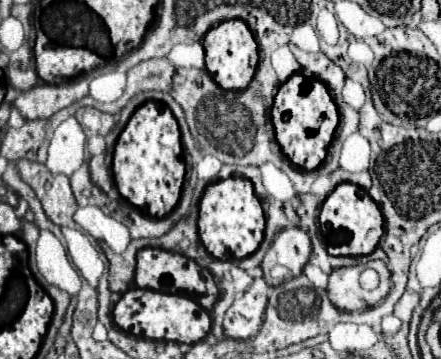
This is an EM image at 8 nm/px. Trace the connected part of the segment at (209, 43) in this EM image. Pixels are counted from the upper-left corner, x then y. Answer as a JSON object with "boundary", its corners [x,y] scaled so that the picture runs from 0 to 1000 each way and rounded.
{"boundary":[[[512,56],[494,72],[476,78],[463,100],[463,139],[467,139],[467,195],[481,206],[485,228],[508,251],[553,251],[585,178],[585,123],[567,78],[549,56]]]}

